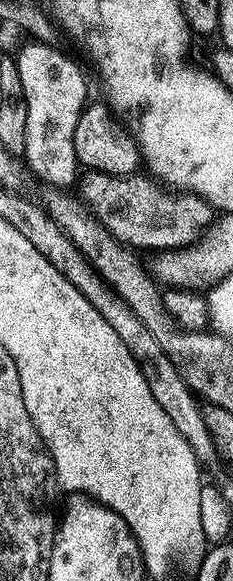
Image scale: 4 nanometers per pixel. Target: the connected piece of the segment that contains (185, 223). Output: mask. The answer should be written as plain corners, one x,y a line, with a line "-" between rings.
85,171
80,174
81,195
79,201
85,207
98,225
107,227
111,235
115,235
119,241
134,247
136,250
156,250
160,241
165,241
169,233
178,233
182,242
192,242
205,228
208,228
210,221
214,220
215,210
212,205
206,203
201,197
192,195
178,195
173,191
164,191
154,180
148,176
130,175
128,177
112,177
106,173
95,173

